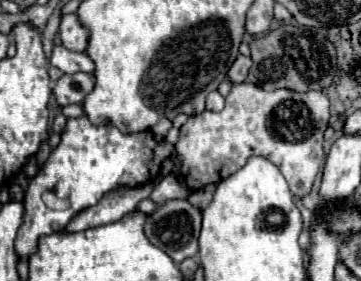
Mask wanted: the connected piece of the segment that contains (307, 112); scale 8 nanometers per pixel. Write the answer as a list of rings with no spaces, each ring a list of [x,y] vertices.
[[[248,82],[234,84],[232,92],[226,96],[226,106],[222,112],[204,110],[198,116],[190,116],[188,122],[180,128],[180,140],[176,144],[176,154],[180,160],[180,176],[188,184],[190,190],[202,190],[208,184],[218,184],[220,180],[234,174],[238,168],[246,164],[250,156],[264,156],[274,166],[280,168],[284,178],[290,184],[290,192],[298,198],[304,198],[314,184],[314,178],[324,164],[322,136],[328,128],[328,96],[322,90],[310,92],[292,92],[292,90],[262,90]]]

